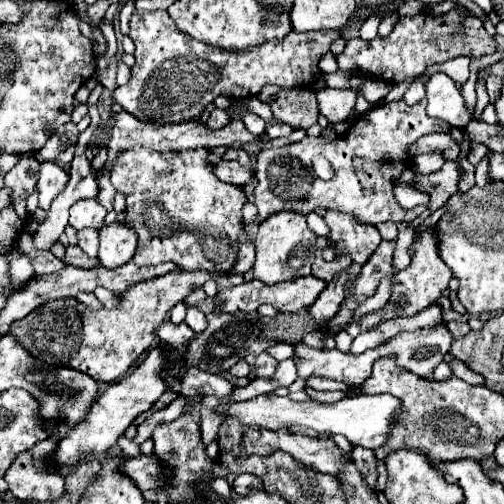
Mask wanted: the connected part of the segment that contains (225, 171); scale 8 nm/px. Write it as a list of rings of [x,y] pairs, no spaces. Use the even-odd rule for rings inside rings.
[[[221,161],[219,165],[215,165],[215,175],[225,183],[247,185],[255,173],[253,173],[253,165],[249,165],[249,169],[245,169],[237,161]]]

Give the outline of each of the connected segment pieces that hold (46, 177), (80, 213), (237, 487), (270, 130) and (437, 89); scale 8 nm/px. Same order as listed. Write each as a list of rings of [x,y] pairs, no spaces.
[[[43,161],[41,169],[39,169],[39,181],[37,181],[37,191],[39,191],[39,207],[41,209],[49,209],[53,197],[57,193],[61,193],[61,189],[67,183],[67,173],[51,161]]]
[[[85,199],[85,201],[79,201],[73,205],[71,209],[71,217],[69,217],[69,223],[79,231],[79,229],[85,229],[85,227],[93,227],[97,229],[103,219],[105,219],[107,211],[95,201],[95,199]]]
[[[245,473],[245,475],[239,475],[233,483],[233,491],[237,495],[247,495],[251,489],[263,489],[261,485],[261,479],[259,477],[253,477],[251,473]]]
[[[273,123],[273,125],[267,127],[267,135],[271,139],[275,139],[275,137],[287,137],[287,135],[291,135],[291,131],[293,131],[291,125],[281,125],[281,123]]]
[[[435,73],[427,81],[427,113],[459,129],[471,121],[463,95],[447,73]]]

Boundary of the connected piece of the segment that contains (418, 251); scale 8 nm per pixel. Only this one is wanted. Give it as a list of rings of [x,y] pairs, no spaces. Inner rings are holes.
[[[427,229],[425,233],[421,233],[419,239],[413,241],[413,259],[411,265],[399,273],[393,275],[391,279],[391,299],[387,301],[387,305],[375,313],[367,313],[363,315],[357,323],[361,327],[361,331],[369,331],[375,329],[381,321],[389,321],[393,317],[413,317],[417,315],[421,309],[431,307],[433,303],[437,303],[439,297],[443,297],[443,291],[447,289],[453,273],[451,269],[441,261],[441,257],[437,255],[437,239],[435,239],[435,231]]]

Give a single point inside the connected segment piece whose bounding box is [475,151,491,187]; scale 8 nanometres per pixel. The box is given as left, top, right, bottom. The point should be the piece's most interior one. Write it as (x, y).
(482, 170)

